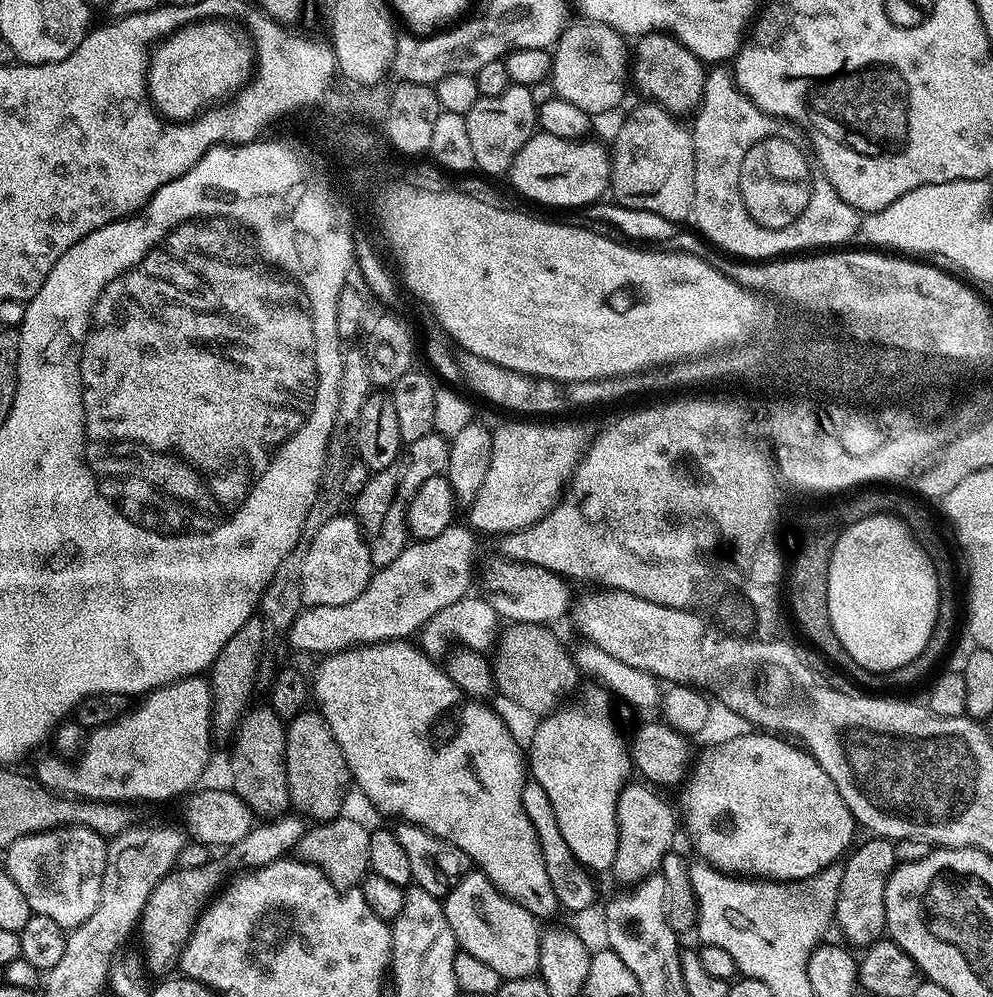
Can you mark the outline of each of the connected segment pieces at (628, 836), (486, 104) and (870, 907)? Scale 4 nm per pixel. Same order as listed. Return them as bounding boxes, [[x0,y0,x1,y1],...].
[[610,782,678,886],[464,83,538,177],[834,838,897,950]]

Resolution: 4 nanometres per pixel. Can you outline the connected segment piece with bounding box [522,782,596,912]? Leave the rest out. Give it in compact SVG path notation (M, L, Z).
M535 782L525 783L522 790L522 810L526 810L526 818L536 831L536 837L542 850L542 858L546 862L546 874L550 874L550 882L554 886L556 903L561 909L569 908L572 912L584 912L596 900L596 884L593 873L574 858L570 846L566 846L566 838L562 838L562 830L558 830L558 822L554 818L554 806L550 806L550 798L546 798L546 790Z

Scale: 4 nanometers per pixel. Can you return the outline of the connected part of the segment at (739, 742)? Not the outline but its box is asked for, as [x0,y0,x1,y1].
[678,730,858,882]

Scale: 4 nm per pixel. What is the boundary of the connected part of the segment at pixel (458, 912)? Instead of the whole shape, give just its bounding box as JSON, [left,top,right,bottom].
[442,870,542,980]

